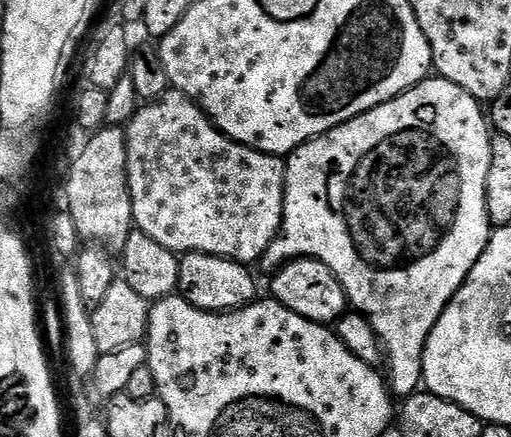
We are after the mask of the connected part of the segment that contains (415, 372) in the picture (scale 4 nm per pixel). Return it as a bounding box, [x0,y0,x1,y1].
[260,78,492,398]

